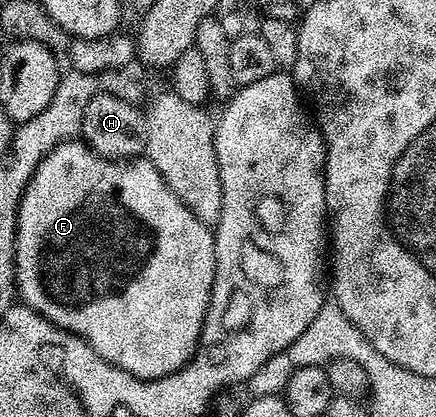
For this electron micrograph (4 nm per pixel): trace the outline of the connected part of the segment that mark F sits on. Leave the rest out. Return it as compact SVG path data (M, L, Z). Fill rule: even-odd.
M69 141L60 143L34 169L26 189L22 193L22 201L16 218L16 289L19 298L30 306L44 319L49 319L55 327L84 339L106 361L115 367L126 369L139 379L157 379L166 377L178 369L182 369L192 360L196 351L196 344L200 341L202 325L206 317L206 309L210 305L210 293L214 285L214 241L213 228L208 227L166 185L166 181L154 169L154 165L146 157L135 159L107 159L97 155L87 143L83 141Z

